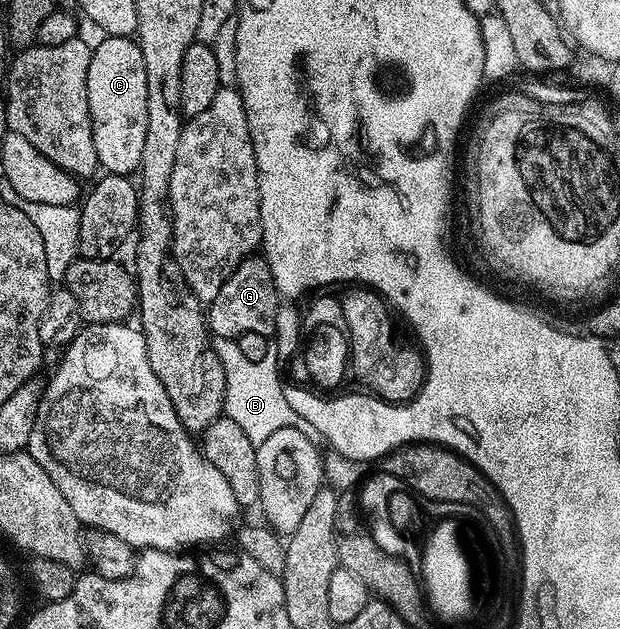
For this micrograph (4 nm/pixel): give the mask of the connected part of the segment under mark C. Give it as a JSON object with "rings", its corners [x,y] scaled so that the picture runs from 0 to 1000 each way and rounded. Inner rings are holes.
{"rings":[[[174,56],[152,70],[144,97],[144,122],[140,124],[140,153],[144,154],[144,186],[150,205],[150,237],[156,237],[160,264],[168,273],[181,278],[216,280],[227,262],[227,243],[234,232],[234,199],[240,192],[240,141],[234,135],[234,91],[227,91],[227,78],[216,60],[203,56]]]}

